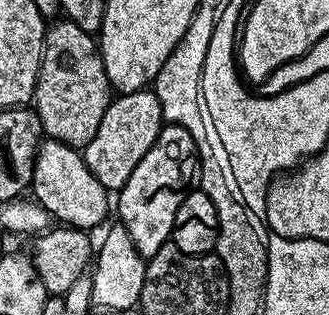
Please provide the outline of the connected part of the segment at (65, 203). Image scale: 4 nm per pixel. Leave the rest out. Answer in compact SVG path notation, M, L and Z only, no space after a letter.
M45 140L40 143L33 166L32 192L32 197L46 210L50 219L74 230L93 232L109 212L111 214L111 194L105 183L95 180L91 168L87 168L84 153L78 147L62 142Z

